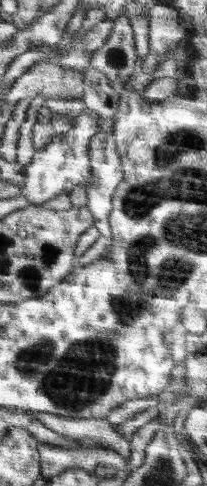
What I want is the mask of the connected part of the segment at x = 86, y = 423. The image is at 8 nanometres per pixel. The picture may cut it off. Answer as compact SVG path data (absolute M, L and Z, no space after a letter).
M39 411L31 413L31 418L39 420L45 428L63 436L76 439L97 438L103 444L121 444L123 442L123 435L115 432L115 429L112 428L113 425L104 418L71 418Z

